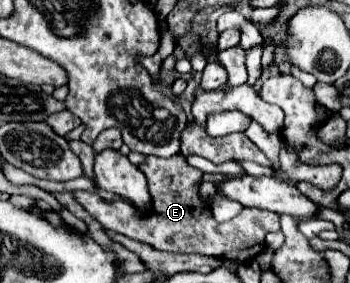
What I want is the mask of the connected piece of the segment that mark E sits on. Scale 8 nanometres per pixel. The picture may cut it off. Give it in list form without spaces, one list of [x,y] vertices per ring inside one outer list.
[[[180,153],[170,159],[148,157],[140,169],[148,175],[148,189],[154,199],[146,221],[138,221],[138,217],[134,217],[134,207],[124,203],[108,203],[96,193],[74,191],[72,195],[106,231],[128,235],[130,239],[170,253],[200,253],[230,261],[244,261],[266,248],[266,233],[278,231],[278,219],[272,219],[270,211],[260,209],[242,209],[238,217],[226,223],[216,223],[214,217],[204,211],[204,205],[198,197],[198,181],[202,171],[190,167]]]

